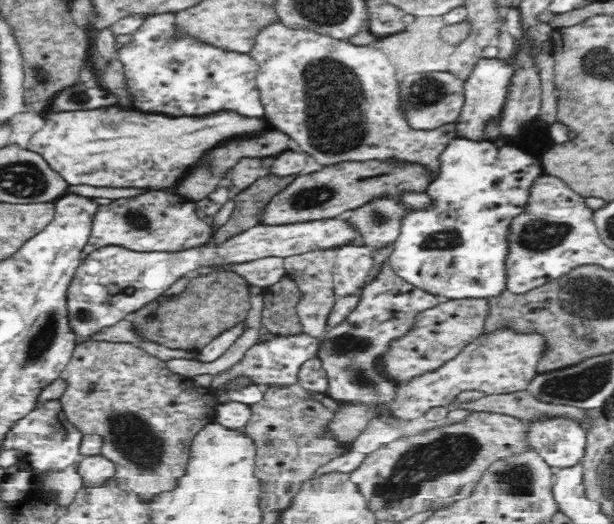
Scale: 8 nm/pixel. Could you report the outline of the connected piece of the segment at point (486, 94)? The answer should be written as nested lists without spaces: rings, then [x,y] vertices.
[[[512,55],[512,58],[508,60],[509,64],[506,65],[504,61],[497,58],[491,60],[482,58],[474,68],[472,75],[465,81],[465,108],[456,122],[460,138],[480,141],[480,138],[485,135],[482,134],[485,122],[488,120],[500,120],[502,106],[504,106],[504,100],[506,100],[507,87],[510,84],[512,72],[514,72],[514,59],[515,56]]]

